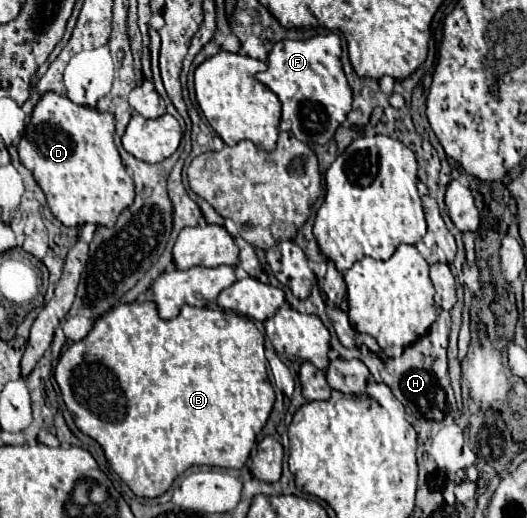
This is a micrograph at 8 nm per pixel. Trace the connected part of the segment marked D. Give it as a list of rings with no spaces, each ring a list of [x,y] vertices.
[[[46,92],[32,112],[32,120],[26,126],[26,132],[18,146],[20,162],[34,174],[36,182],[46,194],[50,212],[64,226],[80,226],[80,224],[96,224],[104,228],[112,228],[122,214],[134,202],[134,182],[128,176],[120,154],[114,144],[114,116],[108,112],[98,112],[88,106],[78,106],[62,94]]]

